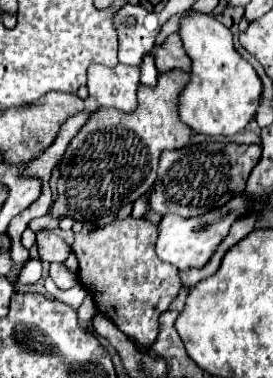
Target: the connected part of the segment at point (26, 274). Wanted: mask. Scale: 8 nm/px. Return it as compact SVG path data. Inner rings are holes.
M28 260L24 270L22 270L22 274L20 274L20 282L18 284L20 286L22 284L32 284L32 282L40 280L40 276L42 276L42 262L40 260Z

